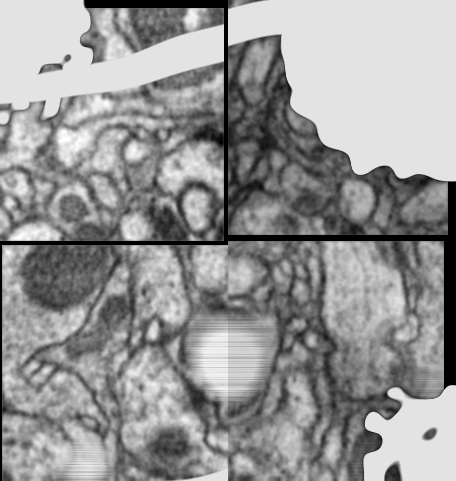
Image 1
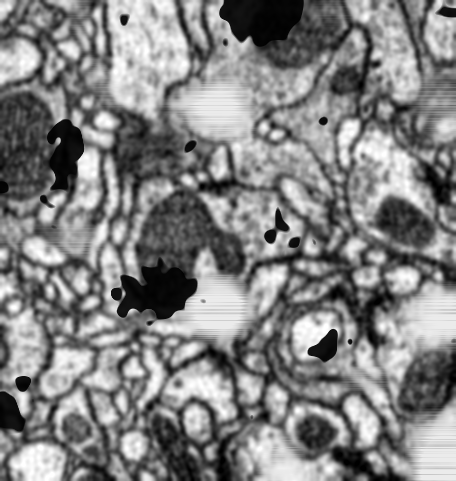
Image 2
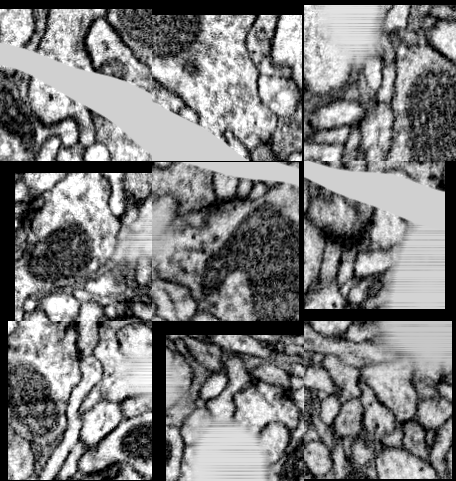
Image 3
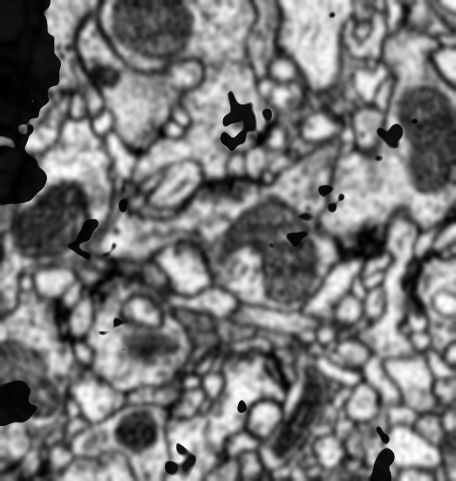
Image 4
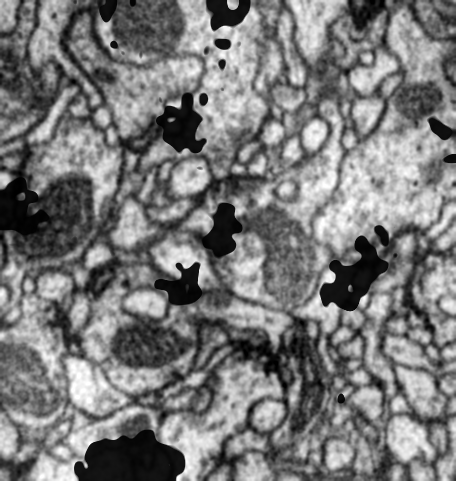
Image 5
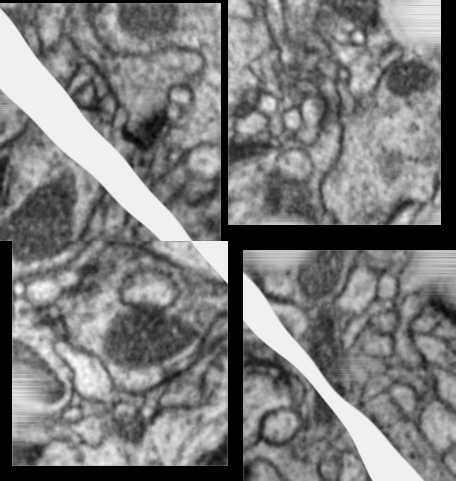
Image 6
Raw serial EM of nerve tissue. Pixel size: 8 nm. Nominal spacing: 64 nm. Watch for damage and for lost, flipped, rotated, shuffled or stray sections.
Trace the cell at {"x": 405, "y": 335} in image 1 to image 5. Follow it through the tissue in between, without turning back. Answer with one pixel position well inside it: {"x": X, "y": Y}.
{"x": 291, "y": 100}

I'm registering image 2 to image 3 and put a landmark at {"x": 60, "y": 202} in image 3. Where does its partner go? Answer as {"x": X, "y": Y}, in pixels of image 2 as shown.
{"x": 403, "y": 170}

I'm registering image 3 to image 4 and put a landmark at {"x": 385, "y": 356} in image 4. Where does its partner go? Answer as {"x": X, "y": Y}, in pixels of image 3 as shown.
{"x": 376, "y": 370}

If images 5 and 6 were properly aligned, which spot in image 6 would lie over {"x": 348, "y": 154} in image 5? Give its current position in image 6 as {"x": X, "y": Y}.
{"x": 347, "y": 127}

